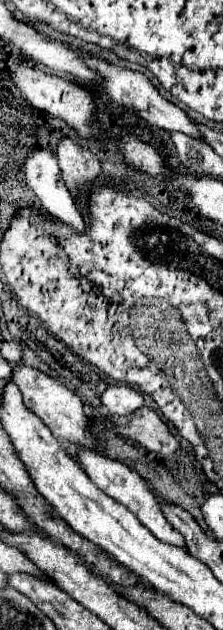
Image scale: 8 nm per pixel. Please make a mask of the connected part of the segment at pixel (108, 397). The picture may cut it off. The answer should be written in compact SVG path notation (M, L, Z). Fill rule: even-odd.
M111 385L101 395L101 403L111 415L129 415L143 405L143 397L129 385Z

